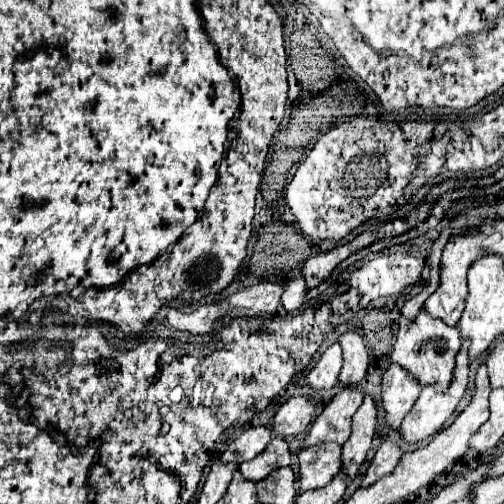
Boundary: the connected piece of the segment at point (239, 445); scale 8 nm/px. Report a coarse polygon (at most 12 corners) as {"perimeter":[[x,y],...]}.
{"perimeter":[[252,426],[224,452],[224,462],[246,462],[272,440],[270,426]]}

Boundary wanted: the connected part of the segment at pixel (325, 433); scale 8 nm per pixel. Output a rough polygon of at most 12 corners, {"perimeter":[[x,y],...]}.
{"perimeter":[[344,386],[312,422],[306,446],[350,436],[352,416],[364,400]]}

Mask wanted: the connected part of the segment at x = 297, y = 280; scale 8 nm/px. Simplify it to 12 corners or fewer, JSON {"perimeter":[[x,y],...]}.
{"perimeter":[[296,274],[282,294],[286,312],[302,306],[308,294],[306,280]]}

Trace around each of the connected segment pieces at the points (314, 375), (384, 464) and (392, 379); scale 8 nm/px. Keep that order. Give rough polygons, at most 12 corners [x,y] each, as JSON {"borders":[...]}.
{"borders":[[[334,342],[308,372],[312,388],[332,388],[342,368]],[[384,440],[362,486],[370,486],[398,466],[398,444]],[[398,364],[382,378],[386,420],[398,428],[422,392]]]}

